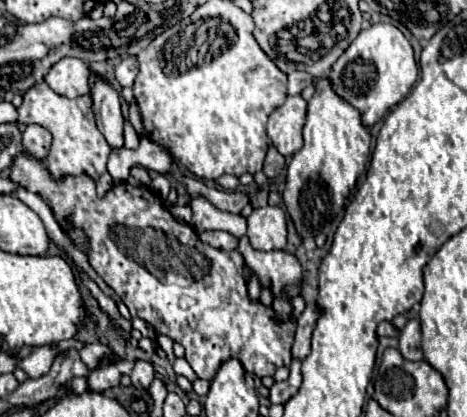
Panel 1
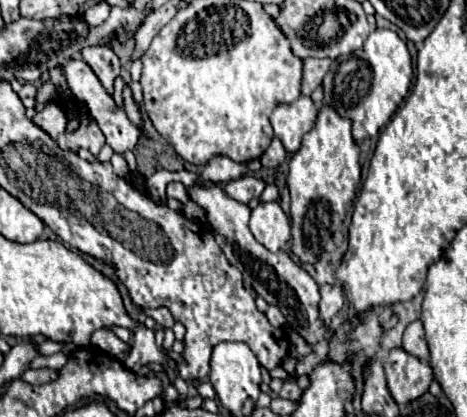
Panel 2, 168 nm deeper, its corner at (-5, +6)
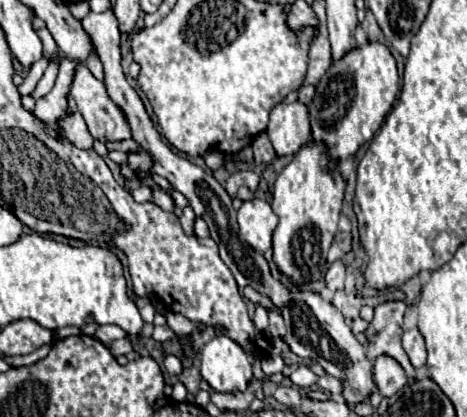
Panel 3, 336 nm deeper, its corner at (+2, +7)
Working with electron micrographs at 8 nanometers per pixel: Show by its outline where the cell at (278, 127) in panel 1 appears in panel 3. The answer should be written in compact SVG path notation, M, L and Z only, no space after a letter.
M300 101L278 103L270 111L266 133L278 157L294 155L312 137L308 107Z

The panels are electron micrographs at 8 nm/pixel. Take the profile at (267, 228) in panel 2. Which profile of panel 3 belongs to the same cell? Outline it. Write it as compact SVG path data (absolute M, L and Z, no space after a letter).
M264 199L244 201L238 209L238 225L244 241L260 253L272 249L272 233L278 225L278 217L270 203Z

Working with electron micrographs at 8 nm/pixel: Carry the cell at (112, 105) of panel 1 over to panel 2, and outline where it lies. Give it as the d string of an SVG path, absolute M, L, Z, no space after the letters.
M85 46L81 50L83 60L97 74L109 94L113 94L113 80L119 76L119 58L109 46Z

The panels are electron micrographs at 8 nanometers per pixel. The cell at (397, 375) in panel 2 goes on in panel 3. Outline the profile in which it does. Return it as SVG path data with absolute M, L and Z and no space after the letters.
M380 355L374 361L374 381L378 385L380 395L392 397L408 383L408 377L396 359L388 355Z

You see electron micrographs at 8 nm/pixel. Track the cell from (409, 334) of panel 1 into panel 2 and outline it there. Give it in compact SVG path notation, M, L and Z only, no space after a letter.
M415 320L407 326L407 330L403 334L403 350L409 352L411 356L419 358L421 362L429 360L429 348L427 348L425 330L423 330L421 320Z

